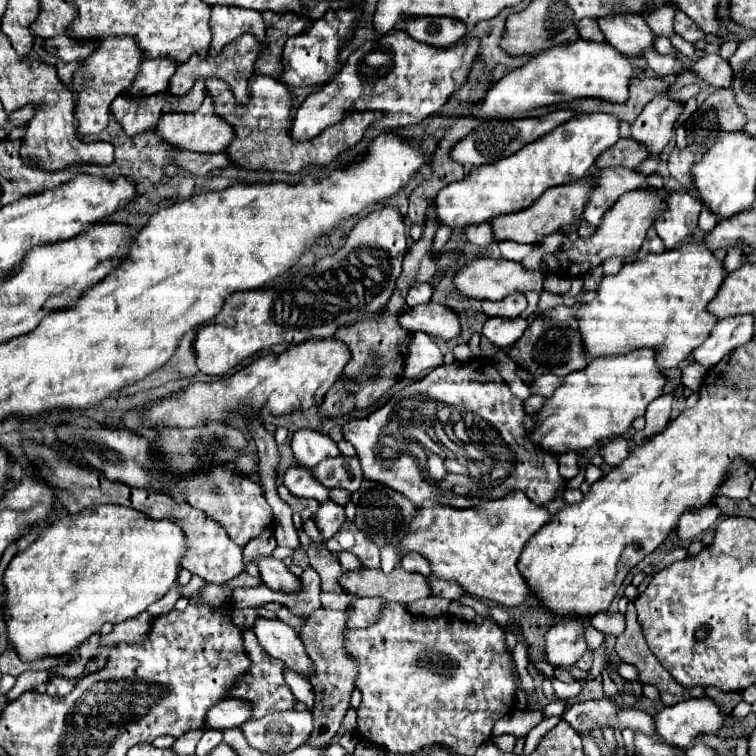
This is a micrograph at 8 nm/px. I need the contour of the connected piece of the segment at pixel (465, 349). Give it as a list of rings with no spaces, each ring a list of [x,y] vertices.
[[[467,344],[457,345],[453,349],[453,354],[456,361],[468,363],[475,359],[475,356],[471,353],[470,348]]]

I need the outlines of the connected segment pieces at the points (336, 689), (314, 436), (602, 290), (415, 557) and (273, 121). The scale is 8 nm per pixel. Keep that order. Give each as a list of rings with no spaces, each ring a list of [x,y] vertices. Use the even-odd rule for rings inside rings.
[[[317,608],[309,618],[305,618],[303,628],[299,632],[307,654],[315,662],[315,678],[313,678],[313,690],[315,690],[315,728],[311,732],[309,744],[321,746],[327,744],[331,738],[337,736],[341,730],[341,722],[351,708],[351,692],[355,690],[355,678],[357,678],[357,660],[353,656],[347,656],[345,652],[345,632],[347,632],[347,618],[351,612],[341,610],[325,610]]]
[[[309,428],[297,430],[293,434],[291,450],[293,450],[293,456],[297,458],[297,464],[307,468],[315,468],[321,460],[341,454],[337,444],[327,434],[319,434]]]
[[[683,242],[675,250],[665,250],[663,254],[647,254],[639,262],[627,262],[615,276],[605,276],[597,288],[599,296],[579,308],[577,320],[583,336],[583,344],[589,356],[611,356],[625,354],[637,348],[657,348],[657,364],[661,368],[675,368],[689,358],[689,352],[703,344],[709,332],[717,326],[717,318],[707,310],[713,296],[717,296],[727,272],[721,260],[715,258],[705,242]]]
[[[407,552],[401,558],[401,566],[409,572],[419,572],[423,576],[431,576],[431,568],[429,568],[429,560],[425,560],[423,556],[419,556],[419,552]]]
[[[255,74],[249,80],[249,90],[253,100],[249,104],[237,104],[233,100],[233,92],[229,92],[229,86],[223,80],[209,78],[205,80],[207,92],[215,100],[215,110],[219,116],[223,116],[235,130],[237,138],[229,144],[227,152],[231,160],[243,168],[249,170],[279,170],[279,172],[299,172],[307,166],[327,166],[331,164],[341,152],[353,148],[365,134],[365,130],[371,126],[373,120],[381,120],[383,112],[345,112],[343,120],[339,124],[333,124],[325,128],[319,136],[313,140],[293,140],[291,136],[291,112],[293,112],[293,96],[291,90],[281,84],[281,80]]]

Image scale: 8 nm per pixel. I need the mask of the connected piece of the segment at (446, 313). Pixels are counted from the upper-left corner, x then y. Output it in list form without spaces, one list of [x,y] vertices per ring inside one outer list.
[[[433,302],[407,310],[399,318],[399,324],[411,332],[421,330],[441,340],[451,340],[461,334],[461,316],[455,310]]]

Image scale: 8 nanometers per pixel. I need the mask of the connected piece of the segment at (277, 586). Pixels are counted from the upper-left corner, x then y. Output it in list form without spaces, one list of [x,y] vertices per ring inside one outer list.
[[[271,556],[257,560],[257,566],[261,570],[261,580],[265,586],[271,586],[271,590],[293,594],[301,590],[301,580],[289,572],[289,568],[283,564],[283,560],[275,560]]]

